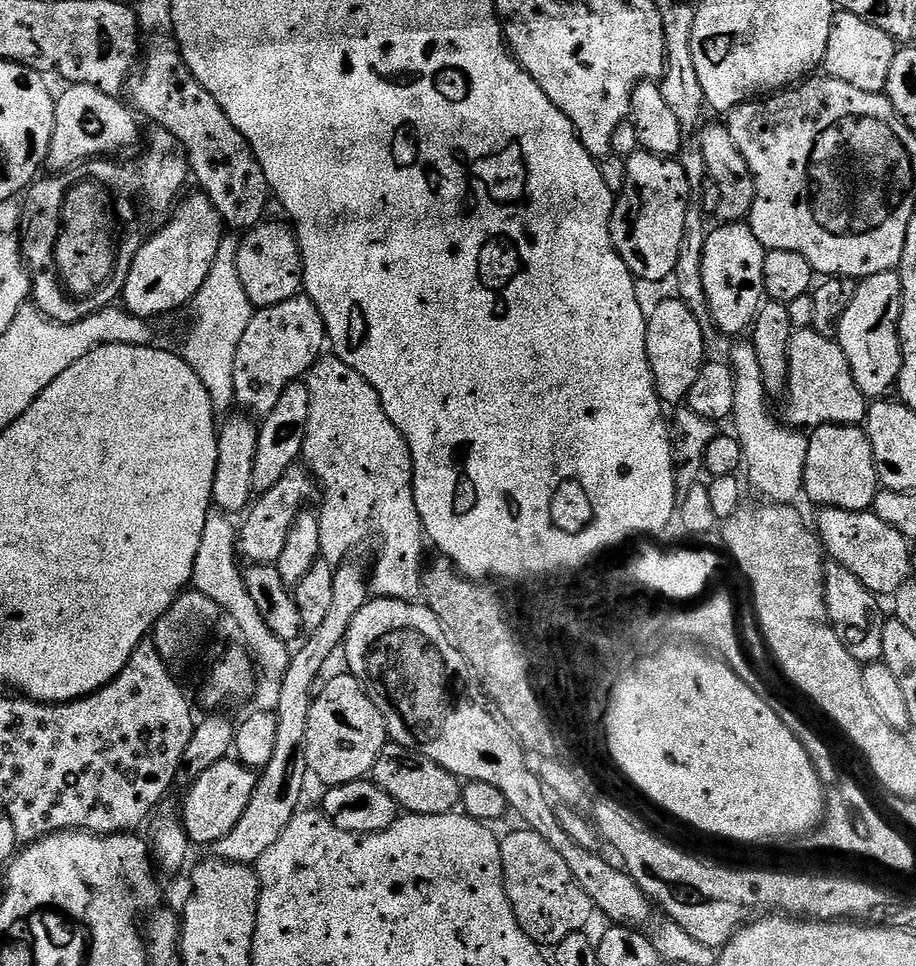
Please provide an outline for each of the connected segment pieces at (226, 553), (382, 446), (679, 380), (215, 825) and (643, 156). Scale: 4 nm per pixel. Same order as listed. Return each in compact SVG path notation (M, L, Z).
M213 510L206 514L206 526L202 529L202 542L198 545L198 558L194 558L194 570L192 571L191 587L197 592L201 592L206 598L212 599L218 606L219 611L229 616L236 623L238 631L244 635L243 643L247 651L254 657L255 667L258 669L256 678L256 690L254 693L255 711L275 712L279 699L282 698L282 678L286 678L286 670L292 661L292 652L289 645L278 638L266 622L262 622L262 614L258 614L258 609L254 607L254 602L250 599L250 594L246 590L246 582L242 575L242 568L236 565L238 561L238 528L231 524L229 517L219 510Z
M335 354L321 355L316 365L309 370L306 383L310 396L310 418L306 426L306 438L304 439L302 460L306 465L307 471L318 481L319 487L320 484L324 487L324 505L318 508L320 518L321 557L333 566L339 565L341 562L347 561L349 557L351 557L348 555L350 555L367 536L380 536L380 553L376 556L376 565L370 568L371 591L380 598L406 600L409 602L415 601L422 592L422 569L426 564L426 559L424 560L424 544L426 545L426 537L424 534L424 524L421 522L420 515L418 514L418 506L414 502L414 490L412 489L412 451L408 448L408 443L404 441L404 435L394 426L394 422L390 422L390 418L386 418L384 407L378 398L378 394L374 390L374 386L370 386L370 382L366 382L366 378L362 378L362 374L358 374L358 370L350 370L350 366L346 366L346 362L339 360Z
M679 298L662 301L653 312L651 309L647 313L647 318L646 354L650 370L654 374L656 392L665 405L679 405L687 401L690 386L694 386L698 374L704 369L706 363L704 331L702 326L698 326L698 318L690 314L688 307Z
M225 758L210 766L199 778L187 789L188 797L184 800L182 807L182 819L184 829L189 841L193 845L205 844L211 846L234 830L238 818L246 810L250 798L256 789L258 776L253 769L245 768L235 758Z
M639 150L626 160L626 186L615 197L610 230L616 253L637 281L656 284L675 273L686 230L688 195L686 170L679 159Z

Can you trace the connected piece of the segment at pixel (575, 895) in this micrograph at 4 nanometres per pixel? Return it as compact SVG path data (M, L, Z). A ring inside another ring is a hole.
M521 830L521 832L512 832L508 837L500 840L500 854L498 857L498 868L504 871L502 883L504 893L512 904L512 913L516 916L517 922L522 926L524 933L533 940L535 944L541 946L555 946L575 932L585 931L589 926L588 919L594 916L592 900L578 886L578 882L570 874L570 866L562 862L562 854L546 842L537 832Z

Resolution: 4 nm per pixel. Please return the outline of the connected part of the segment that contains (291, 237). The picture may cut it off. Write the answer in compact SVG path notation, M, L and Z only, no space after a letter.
M261 222L255 228L243 233L244 240L239 241L240 249L236 254L238 278L242 280L242 290L250 298L253 309L278 306L278 302L286 302L292 296L301 295L304 283L304 259L300 257L300 244L296 241L296 233L291 227L283 228L280 224Z

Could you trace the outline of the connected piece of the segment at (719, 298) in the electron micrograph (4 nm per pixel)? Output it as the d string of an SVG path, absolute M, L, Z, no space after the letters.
M741 222L739 224L720 224L716 226L716 229L711 229L708 232L708 237L704 243L704 257L702 258L702 286L706 290L706 302L710 306L710 314L714 318L716 323L716 331L721 337L723 336L736 336L732 338L740 338L740 336L749 331L752 325L756 322L756 315L760 313L760 305L765 303L766 293L764 291L764 257L766 255L766 250L758 242L758 238L752 232L751 227L747 223Z

